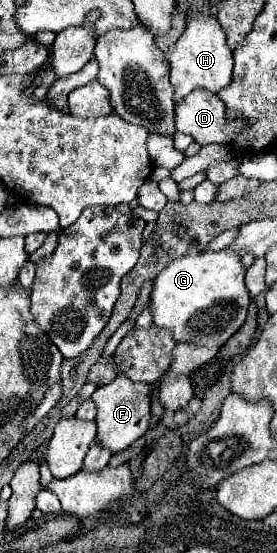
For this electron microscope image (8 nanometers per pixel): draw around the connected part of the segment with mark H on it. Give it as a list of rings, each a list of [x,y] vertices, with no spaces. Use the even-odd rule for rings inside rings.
[[[190,16],[184,34],[180,40],[166,52],[166,60],[170,62],[170,84],[174,88],[174,102],[178,104],[184,96],[188,96],[196,88],[204,88],[208,92],[220,92],[232,82],[232,52],[226,46],[226,34],[214,16]]]

